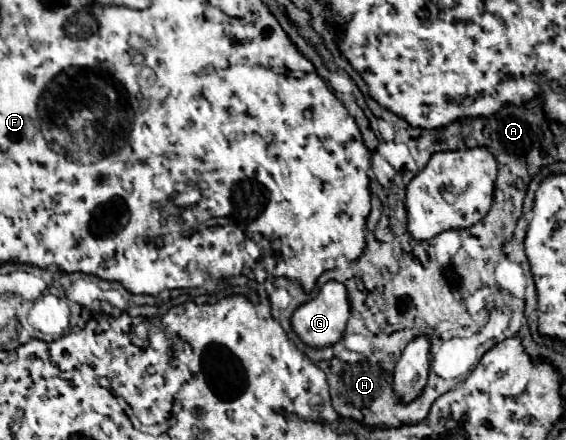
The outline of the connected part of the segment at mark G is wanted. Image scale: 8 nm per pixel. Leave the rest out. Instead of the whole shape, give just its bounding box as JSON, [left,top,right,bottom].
[291,281,349,349]

